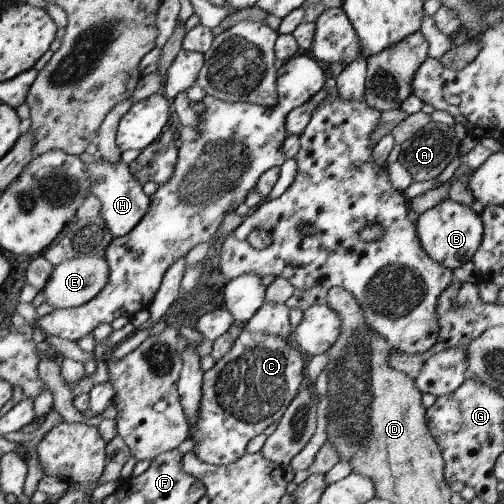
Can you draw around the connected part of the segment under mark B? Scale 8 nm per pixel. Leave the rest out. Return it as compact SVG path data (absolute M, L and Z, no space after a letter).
M445 199L420 214L414 225L422 251L433 262L437 262L437 264L449 270L459 268L463 263L471 261L482 241L480 215L473 212L471 207L455 203L450 199Z

